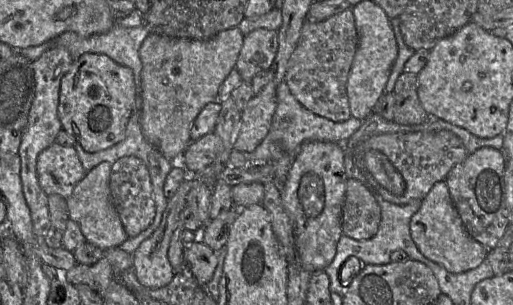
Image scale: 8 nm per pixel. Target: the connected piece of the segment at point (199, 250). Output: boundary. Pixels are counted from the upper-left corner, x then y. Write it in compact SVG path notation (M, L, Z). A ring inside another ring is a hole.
M190 242L183 245L183 256L193 277L200 285L205 286L217 267L215 251L202 242Z

